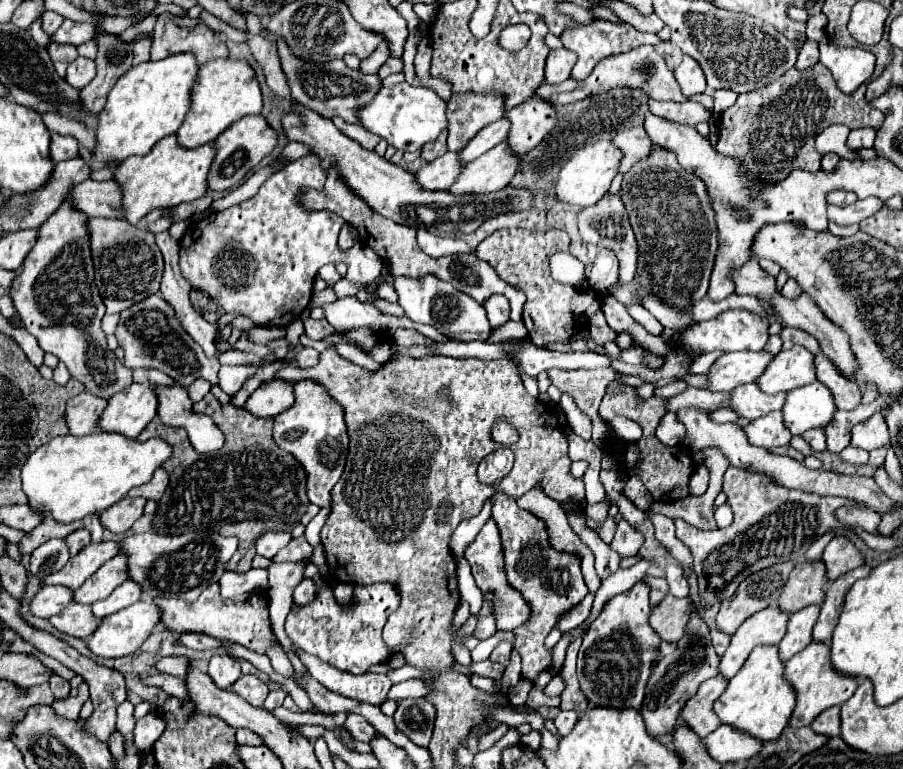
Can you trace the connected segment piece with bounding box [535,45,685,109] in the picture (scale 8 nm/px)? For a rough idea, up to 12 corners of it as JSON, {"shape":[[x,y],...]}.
{"shape":[[649,45],[599,61],[585,81],[539,85],[563,107],[609,89],[683,101],[665,59]]}

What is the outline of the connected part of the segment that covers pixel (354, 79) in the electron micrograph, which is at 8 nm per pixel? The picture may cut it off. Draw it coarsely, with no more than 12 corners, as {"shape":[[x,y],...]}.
{"shape":[[275,35],[291,97],[327,119],[357,121],[381,87],[341,59],[319,65]]}

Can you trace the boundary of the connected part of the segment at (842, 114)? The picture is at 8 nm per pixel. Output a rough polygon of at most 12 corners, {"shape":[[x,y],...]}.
{"shape":[[789,69],[719,117],[743,177],[821,171],[825,127],[879,129],[829,69]]}

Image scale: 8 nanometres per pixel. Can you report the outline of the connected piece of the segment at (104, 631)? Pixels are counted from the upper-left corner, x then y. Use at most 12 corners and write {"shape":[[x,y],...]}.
{"shape":[[151,601],[105,617],[89,637],[107,659],[135,653],[159,623]]}

